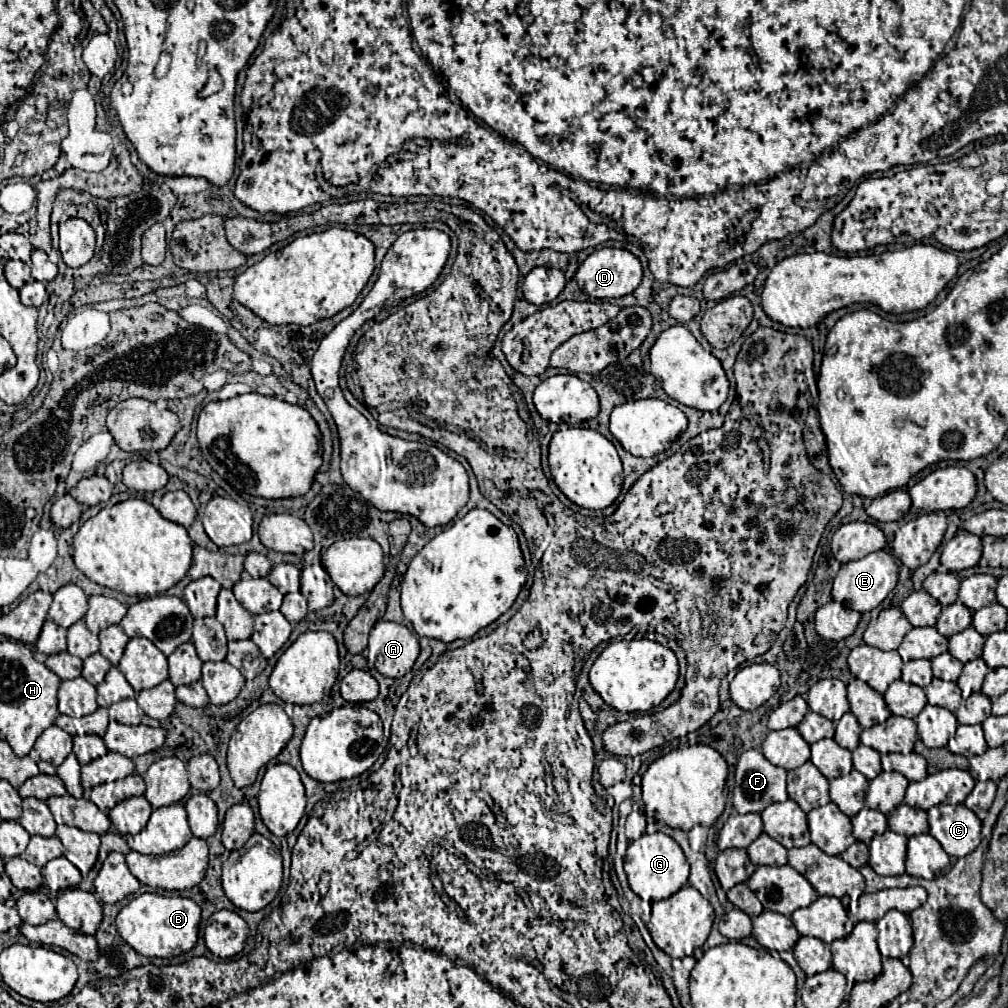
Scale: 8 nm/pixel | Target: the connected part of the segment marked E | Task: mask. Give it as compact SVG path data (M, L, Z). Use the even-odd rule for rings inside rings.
M875 551L875 553L869 553L867 557L859 559L859 561L851 561L851 563L845 563L835 581L833 581L833 599L843 603L845 607L851 607L859 613L865 613L865 611L871 611L873 607L877 607L897 585L897 575L899 575L899 567L895 563L895 559L885 551Z

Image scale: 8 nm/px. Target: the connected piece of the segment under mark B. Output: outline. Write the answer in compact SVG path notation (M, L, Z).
M143 893L119 911L115 925L119 935L137 953L145 957L167 959L193 949L199 937L199 921L201 921L201 909L195 901L183 897L163 897L157 893Z

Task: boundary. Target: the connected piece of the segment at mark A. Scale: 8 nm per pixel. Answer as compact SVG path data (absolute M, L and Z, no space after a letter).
M379 619L369 635L367 661L385 677L403 677L419 655L417 635L405 625Z

